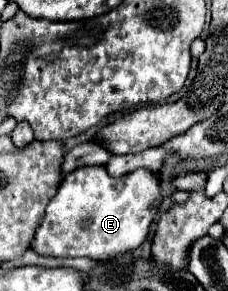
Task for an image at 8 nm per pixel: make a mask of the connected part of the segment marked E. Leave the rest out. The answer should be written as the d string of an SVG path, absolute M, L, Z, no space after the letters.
M101 165L79 167L63 179L59 191L47 205L31 249L47 257L117 257L137 249L145 241L159 203L161 185L151 171L137 169L121 179L113 179Z

